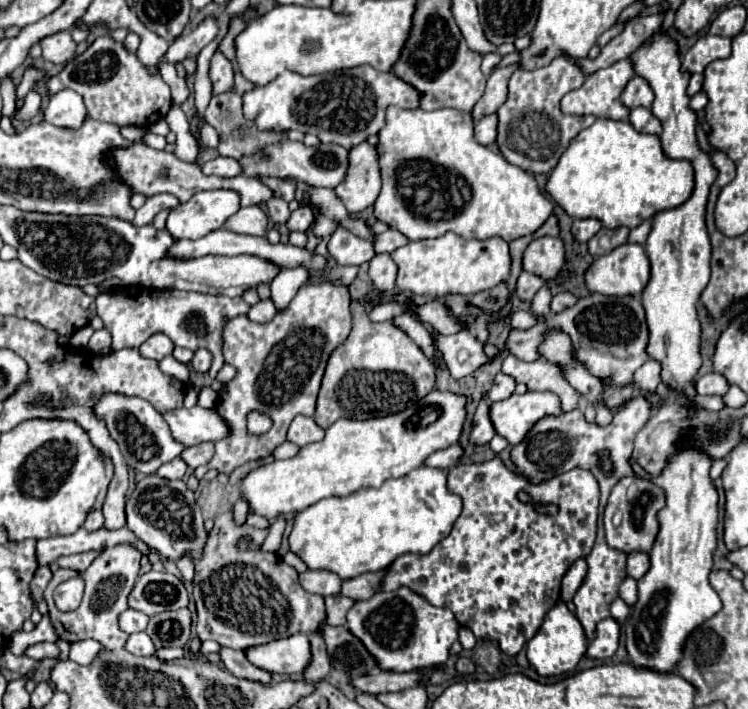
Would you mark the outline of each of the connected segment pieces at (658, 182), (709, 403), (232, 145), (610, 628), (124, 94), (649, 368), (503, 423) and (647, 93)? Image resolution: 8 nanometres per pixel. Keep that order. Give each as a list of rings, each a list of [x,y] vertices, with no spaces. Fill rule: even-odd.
[[[598,118],[590,128],[582,130],[562,154],[560,162],[548,176],[548,194],[572,216],[572,218],[598,218],[606,228],[636,228],[642,220],[652,218],[662,210],[676,208],[690,198],[694,188],[694,168],[690,160],[674,160],[662,152],[658,136],[642,134],[632,128],[630,122]]]
[[[696,394],[694,398],[690,398],[694,404],[702,406],[702,408],[708,408],[708,410],[720,410],[724,404],[722,404],[722,398],[720,396],[700,396]]]
[[[236,92],[212,96],[206,108],[206,122],[220,134],[218,154],[234,160],[238,160],[238,156],[250,156],[250,152],[258,152],[258,148],[266,148],[266,144],[280,144],[286,140],[286,132],[258,132],[258,128],[254,128],[254,124],[242,116],[242,96]]]
[[[606,618],[598,624],[596,638],[588,646],[588,656],[590,658],[610,658],[616,648],[618,648],[618,638],[620,638],[620,626],[614,618]]]
[[[110,34],[96,38],[92,46],[78,58],[70,60],[58,76],[48,78],[46,86],[50,94],[66,88],[78,92],[84,98],[90,118],[118,126],[152,126],[156,120],[164,118],[172,106],[170,86],[162,80],[162,76],[152,74],[134,52],[126,50],[124,42],[114,40]]]
[[[648,360],[642,368],[636,370],[634,382],[636,382],[636,386],[640,386],[640,388],[656,390],[656,386],[662,382],[662,380],[660,380],[660,372],[662,372],[662,364],[658,364],[656,360]]]
[[[526,392],[522,396],[512,394],[510,398],[502,400],[502,402],[494,402],[490,406],[490,418],[494,422],[494,428],[500,436],[508,438],[510,444],[520,444],[526,438],[526,432],[530,432],[530,428],[542,420],[542,416],[560,416],[562,406],[558,404],[558,396],[554,396],[552,392]]]
[[[634,76],[634,78],[626,84],[620,100],[622,100],[622,104],[628,106],[628,108],[638,108],[638,106],[650,108],[652,102],[654,102],[654,92],[652,92],[650,84],[646,84],[646,80],[642,80],[640,76]]]

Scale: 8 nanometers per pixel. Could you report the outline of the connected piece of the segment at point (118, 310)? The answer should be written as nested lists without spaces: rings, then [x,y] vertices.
[[[120,288],[112,292],[102,292],[96,296],[96,312],[104,320],[104,326],[112,334],[112,350],[138,348],[152,334],[166,334],[176,346],[192,348],[192,344],[202,344],[214,356],[210,366],[210,378],[216,378],[218,370],[224,366],[222,360],[222,328],[226,320],[234,316],[246,316],[250,304],[242,298],[230,296],[210,296],[200,292],[154,292],[148,288]]]

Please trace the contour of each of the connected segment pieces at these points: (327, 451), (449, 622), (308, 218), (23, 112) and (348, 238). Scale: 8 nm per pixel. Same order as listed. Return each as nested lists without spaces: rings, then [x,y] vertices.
[[[432,390],[418,404],[398,414],[370,418],[370,420],[346,420],[346,418],[336,420],[334,424],[330,424],[330,428],[326,428],[324,440],[300,448],[300,452],[294,458],[274,460],[272,464],[252,470],[240,484],[240,496],[248,500],[250,510],[272,520],[280,514],[302,512],[322,498],[348,496],[360,488],[380,488],[386,480],[402,478],[410,474],[414,468],[424,466],[426,456],[430,456],[432,452],[458,444],[464,420],[466,420],[466,396],[454,392],[440,392],[440,390]]]
[[[410,588],[376,592],[370,600],[358,600],[348,612],[348,630],[364,642],[380,668],[394,672],[444,664],[458,628],[460,626],[448,608],[432,606],[424,596],[418,596]]]
[[[300,206],[298,210],[292,212],[292,216],[286,222],[286,226],[290,230],[302,230],[302,232],[306,232],[312,222],[314,222],[314,210],[310,206]]]
[[[30,90],[26,100],[24,100],[24,106],[20,110],[16,110],[14,118],[16,120],[30,120],[30,118],[34,118],[40,112],[40,104],[42,104],[42,96],[36,90]]]
[[[336,228],[336,232],[330,236],[328,254],[338,264],[356,264],[356,266],[370,262],[376,256],[372,242],[362,240],[344,228]]]

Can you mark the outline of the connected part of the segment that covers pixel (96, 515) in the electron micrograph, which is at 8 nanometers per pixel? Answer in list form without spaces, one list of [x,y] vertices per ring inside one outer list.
[[[94,510],[94,512],[90,512],[90,514],[86,516],[84,528],[86,528],[88,532],[92,532],[92,530],[102,528],[102,524],[104,524],[104,516],[102,516],[102,512],[100,512],[100,510]]]

